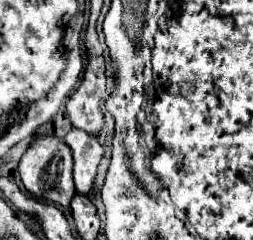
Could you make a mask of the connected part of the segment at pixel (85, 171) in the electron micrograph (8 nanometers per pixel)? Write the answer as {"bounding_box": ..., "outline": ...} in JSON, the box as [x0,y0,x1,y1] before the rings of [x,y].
{"bounding_box":[63,127,105,193],"outline":[[[75,127],[63,139],[71,147],[73,159],[75,159],[75,167],[73,167],[75,189],[79,193],[89,193],[105,149],[99,143],[97,135],[83,133],[81,129],[75,129]]]}

